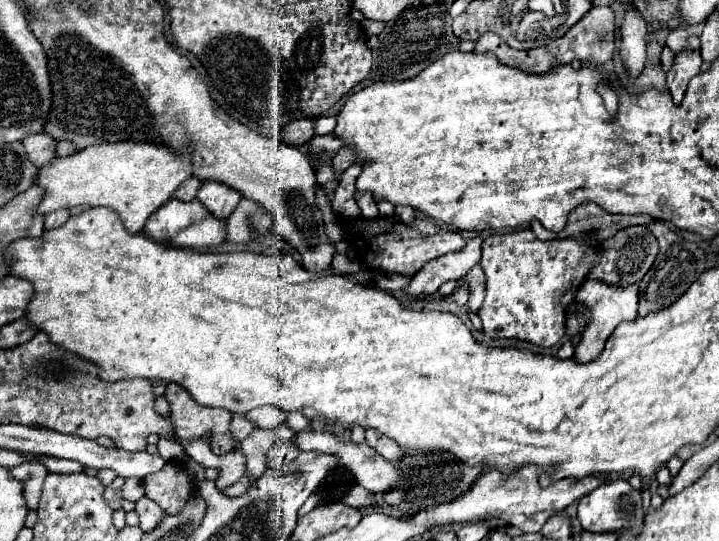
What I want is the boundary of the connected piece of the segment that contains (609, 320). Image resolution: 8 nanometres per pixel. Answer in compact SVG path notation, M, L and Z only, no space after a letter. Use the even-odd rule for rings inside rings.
M586 279L576 295L576 301L582 301L592 309L592 321L582 331L582 339L576 345L576 353L574 353L576 361L588 363L588 361L594 361L596 357L600 357L606 339L612 335L612 331L618 327L618 323L632 321L638 317L638 311L636 311L638 309L638 283L622 287L622 285L608 285L598 279Z

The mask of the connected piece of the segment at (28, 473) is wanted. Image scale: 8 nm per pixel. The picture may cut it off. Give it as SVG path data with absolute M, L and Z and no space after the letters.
M24 463L24 465L10 469L10 473L12 473L12 477L16 477L24 483L24 497L28 501L28 507L36 509L40 493L42 493L44 479L48 475L48 469L40 463Z

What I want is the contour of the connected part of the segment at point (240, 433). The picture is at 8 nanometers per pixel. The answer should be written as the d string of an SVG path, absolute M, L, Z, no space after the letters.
M232 413L232 435L236 435L238 441L248 437L252 433L252 429L254 429L254 425L252 425L252 421L246 415Z

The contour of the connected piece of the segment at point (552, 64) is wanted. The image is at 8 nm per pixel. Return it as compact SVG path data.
M592 7L592 13L588 13L588 17L584 17L584 21L580 21L580 25L574 25L564 37L560 37L560 41L552 41L544 47L536 47L530 51L516 51L510 49L500 37L496 37L494 33L484 33L476 43L474 43L474 55L482 55L482 53L492 53L498 57L498 61L502 61L504 65L510 65L514 69L526 71L526 73L550 73L556 67L568 65L574 59L578 59L582 65L590 65L590 67L602 67L604 63L608 63L614 55L614 39L616 39L616 23L614 23L614 13L610 7Z

